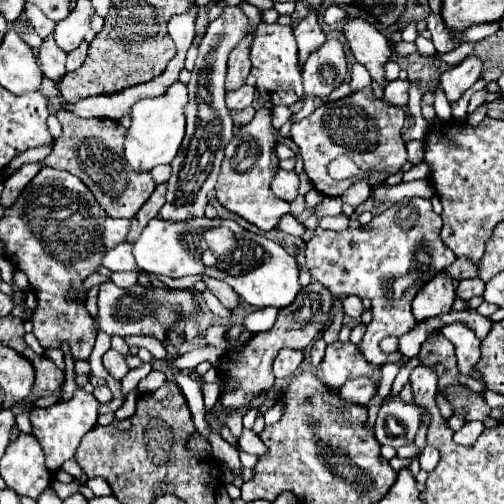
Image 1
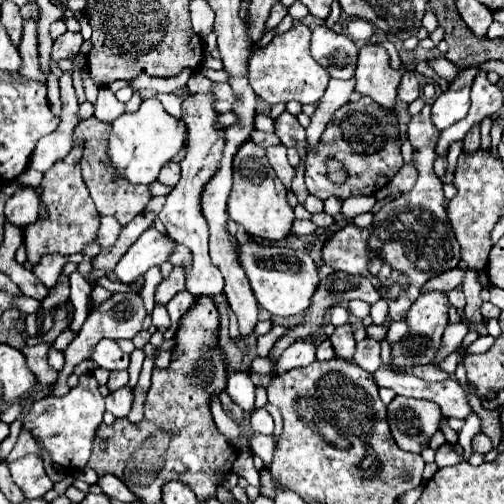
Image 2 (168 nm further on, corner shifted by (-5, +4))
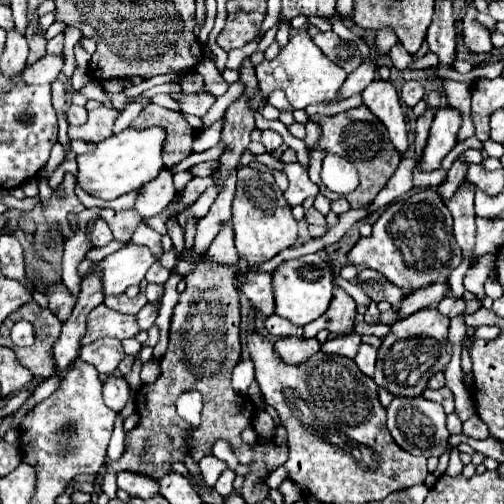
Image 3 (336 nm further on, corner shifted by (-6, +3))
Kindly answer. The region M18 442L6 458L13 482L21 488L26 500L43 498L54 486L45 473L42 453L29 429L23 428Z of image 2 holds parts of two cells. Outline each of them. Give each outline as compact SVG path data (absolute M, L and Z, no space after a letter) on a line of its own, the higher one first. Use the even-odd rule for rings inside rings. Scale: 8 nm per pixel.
M23 428L19 433L18 442L13 447L11 453L6 458L7 462L11 462L11 460L15 460L16 458L24 457L29 453L34 453L39 456L42 455L40 453L40 449L38 449L37 444L35 443L36 440L33 438L33 434L29 429Z
M29 453L24 457L8 462L8 470L13 482L21 488L26 500L43 498L54 486L54 483L45 473L41 458L37 454Z

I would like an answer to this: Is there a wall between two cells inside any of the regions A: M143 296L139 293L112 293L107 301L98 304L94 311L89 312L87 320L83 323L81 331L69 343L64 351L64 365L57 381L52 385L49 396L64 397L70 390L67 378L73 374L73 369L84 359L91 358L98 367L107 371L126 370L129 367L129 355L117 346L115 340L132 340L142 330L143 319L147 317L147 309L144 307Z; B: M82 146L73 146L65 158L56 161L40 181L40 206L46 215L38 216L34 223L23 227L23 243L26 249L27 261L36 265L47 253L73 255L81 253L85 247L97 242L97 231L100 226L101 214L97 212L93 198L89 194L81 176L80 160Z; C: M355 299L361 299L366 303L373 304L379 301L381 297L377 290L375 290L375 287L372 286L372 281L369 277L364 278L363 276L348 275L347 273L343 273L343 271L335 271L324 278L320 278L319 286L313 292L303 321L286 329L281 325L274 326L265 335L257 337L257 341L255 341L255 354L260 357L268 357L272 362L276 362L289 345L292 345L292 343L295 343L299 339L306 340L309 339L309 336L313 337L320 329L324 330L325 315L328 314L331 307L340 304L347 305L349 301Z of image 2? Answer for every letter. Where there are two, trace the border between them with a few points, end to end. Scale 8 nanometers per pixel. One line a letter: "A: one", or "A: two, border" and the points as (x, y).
A: two, border (114, 340), (106, 337), (103, 338), (94, 347), (90, 357)
B: one
C: two, border (286, 329), (272, 345), (268, 351), (268, 356)

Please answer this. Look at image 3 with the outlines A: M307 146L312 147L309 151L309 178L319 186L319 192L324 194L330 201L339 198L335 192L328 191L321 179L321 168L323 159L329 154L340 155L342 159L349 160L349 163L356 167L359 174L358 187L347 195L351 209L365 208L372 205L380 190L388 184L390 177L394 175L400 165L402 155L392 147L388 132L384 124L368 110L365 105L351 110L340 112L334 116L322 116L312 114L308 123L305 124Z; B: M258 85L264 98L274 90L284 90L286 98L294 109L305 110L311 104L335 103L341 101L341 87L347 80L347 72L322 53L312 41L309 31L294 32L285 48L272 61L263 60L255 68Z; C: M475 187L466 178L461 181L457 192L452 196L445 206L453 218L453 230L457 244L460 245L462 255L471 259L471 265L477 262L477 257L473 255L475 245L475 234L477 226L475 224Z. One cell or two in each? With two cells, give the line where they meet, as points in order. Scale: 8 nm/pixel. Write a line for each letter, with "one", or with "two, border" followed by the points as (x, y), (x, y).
A: two, border (309, 121), (311, 120), (319, 126), (319, 135), (316, 138), (315, 144), (311, 146)
B: one
C: one

